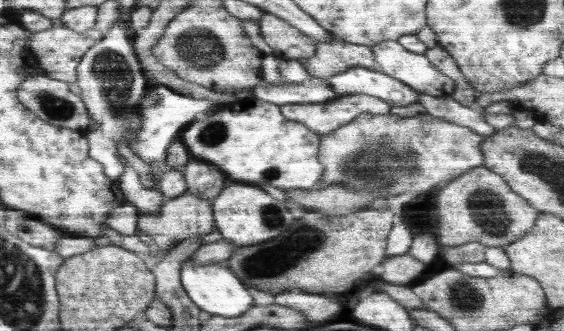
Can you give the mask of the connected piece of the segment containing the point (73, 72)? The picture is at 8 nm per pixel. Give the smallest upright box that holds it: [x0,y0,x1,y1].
[28,23,103,82]

